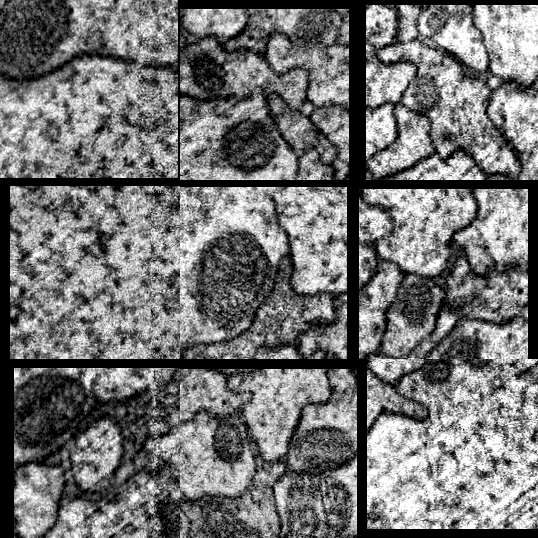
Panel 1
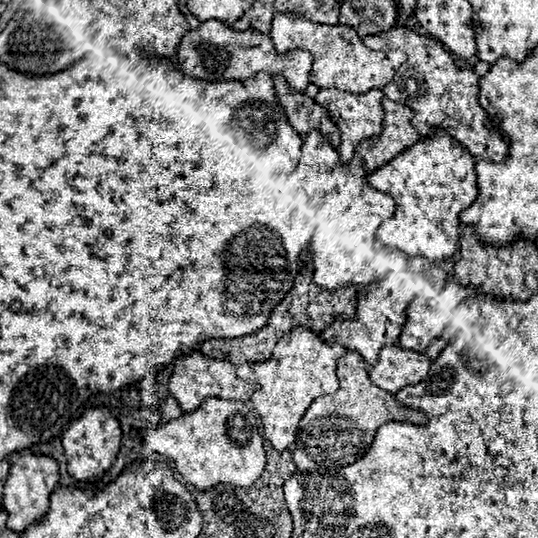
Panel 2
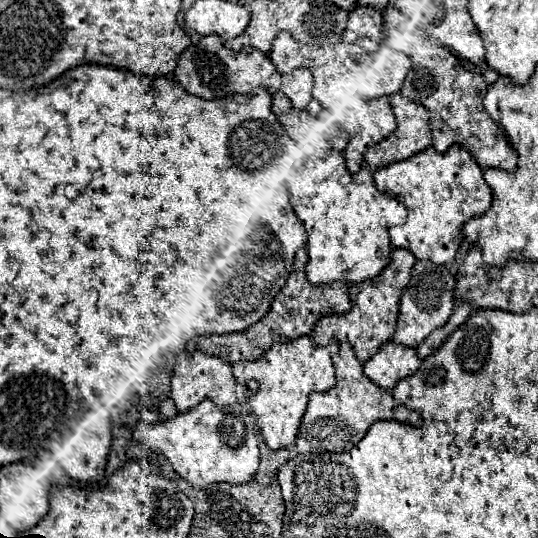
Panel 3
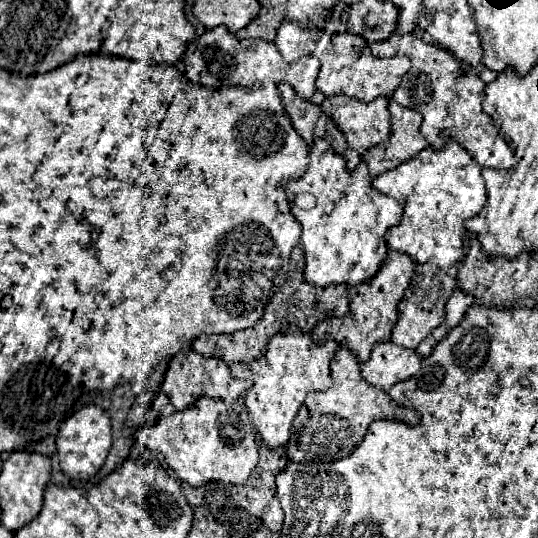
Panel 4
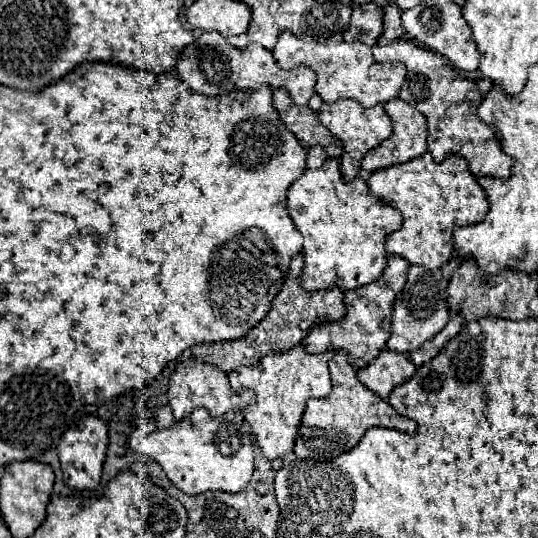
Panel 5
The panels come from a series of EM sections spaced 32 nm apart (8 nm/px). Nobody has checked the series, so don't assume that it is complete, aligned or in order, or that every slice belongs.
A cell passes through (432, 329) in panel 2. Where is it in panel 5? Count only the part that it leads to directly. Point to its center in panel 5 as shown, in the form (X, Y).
(419, 313)

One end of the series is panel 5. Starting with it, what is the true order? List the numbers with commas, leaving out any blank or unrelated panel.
5, 3, 1, 4, 2

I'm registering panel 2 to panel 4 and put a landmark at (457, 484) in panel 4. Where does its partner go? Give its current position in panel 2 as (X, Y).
(464, 489)

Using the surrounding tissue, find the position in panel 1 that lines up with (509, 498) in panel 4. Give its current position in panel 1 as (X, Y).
(517, 489)

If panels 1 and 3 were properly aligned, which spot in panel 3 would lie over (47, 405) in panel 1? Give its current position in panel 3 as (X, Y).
(30, 402)

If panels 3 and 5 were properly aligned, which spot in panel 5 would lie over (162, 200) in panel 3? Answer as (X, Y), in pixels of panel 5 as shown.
(166, 195)

